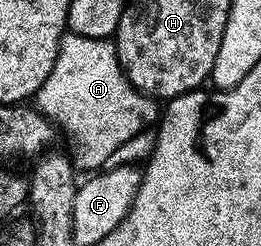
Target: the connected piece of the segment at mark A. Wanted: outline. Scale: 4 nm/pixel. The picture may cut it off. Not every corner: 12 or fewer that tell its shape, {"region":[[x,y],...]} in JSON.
{"region":[[72,32],[35,95],[71,136],[76,171],[102,169],[161,116],[112,39]]}

